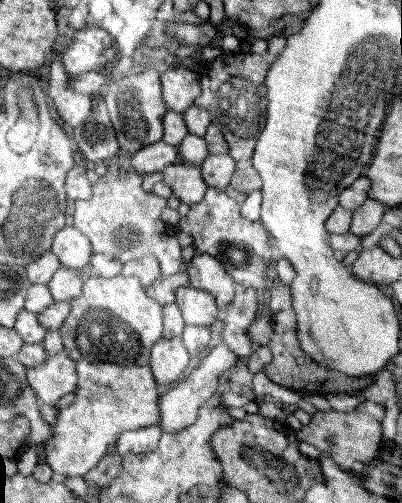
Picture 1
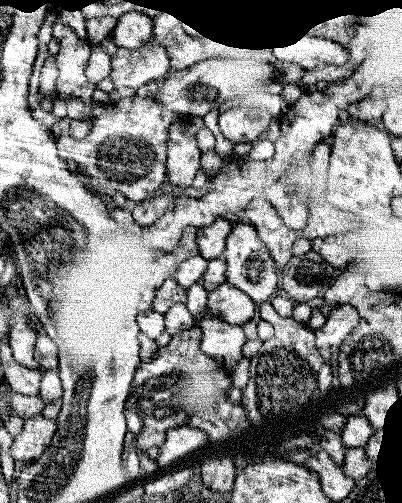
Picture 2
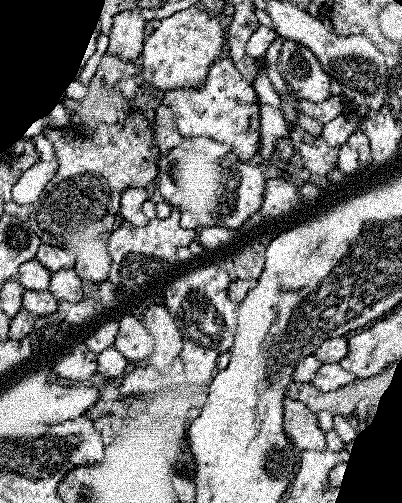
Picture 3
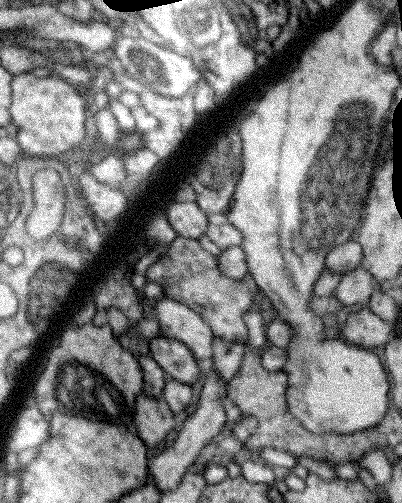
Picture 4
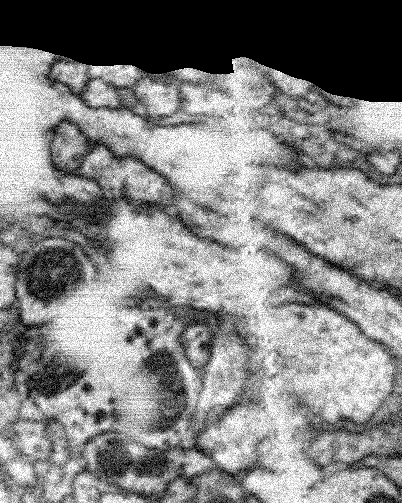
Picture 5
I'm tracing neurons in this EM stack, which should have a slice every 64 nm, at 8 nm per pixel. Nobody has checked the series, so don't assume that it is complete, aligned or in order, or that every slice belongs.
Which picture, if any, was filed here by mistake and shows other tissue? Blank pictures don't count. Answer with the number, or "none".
5

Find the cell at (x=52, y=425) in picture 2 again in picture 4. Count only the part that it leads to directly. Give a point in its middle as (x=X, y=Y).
(x=365, y=330)

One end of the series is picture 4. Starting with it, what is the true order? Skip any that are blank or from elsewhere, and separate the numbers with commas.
4, 1, 3, 2

